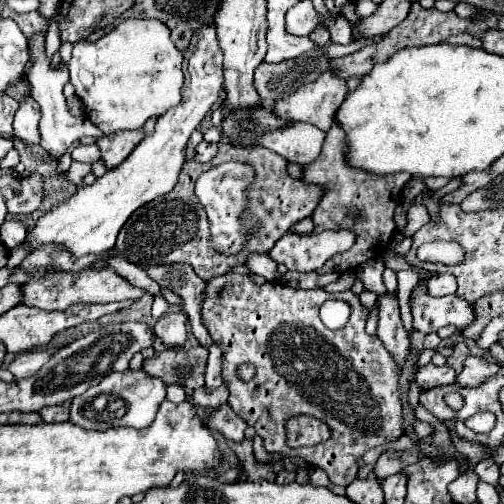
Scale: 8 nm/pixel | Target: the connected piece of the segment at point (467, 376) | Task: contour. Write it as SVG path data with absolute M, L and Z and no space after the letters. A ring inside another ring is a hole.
M467 358L463 372L457 376L457 384L463 388L481 386L491 376L495 376L499 368L501 368L499 364L487 364L483 358Z

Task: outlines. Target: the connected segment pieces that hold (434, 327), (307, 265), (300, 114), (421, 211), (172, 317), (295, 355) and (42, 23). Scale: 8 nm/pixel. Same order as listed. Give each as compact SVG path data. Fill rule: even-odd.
M419 282L409 298L411 316L413 316L413 330L429 334L437 332L441 326L453 324L457 330L467 328L473 318L473 306L465 304L465 300L459 300L457 296L429 296L425 282Z
M287 232L271 248L269 256L277 264L285 264L287 270L315 272L331 256L349 250L355 242L353 232L319 232L319 234L291 234Z
M331 70L323 72L315 82L309 82L305 86L301 86L295 94L291 94L289 98L285 100L279 100L273 104L273 112L281 118L287 118L287 120L293 120L293 122L311 122L315 124L317 128L321 130L327 130L331 124L333 124L333 114L337 112L341 100L345 100L345 94L349 92L347 88L347 82L333 76Z
M414 203L411 205L412 206L410 206L407 215L407 225L402 230L405 237L410 237L431 220L428 210L425 206L415 206Z
M169 312L161 320L157 320L153 332L167 348L183 348L187 340L185 322L187 322L185 312Z
M223 274L223 276L217 276L217 278L211 278L207 280L207 286L205 286L205 292L203 292L203 304L201 304L201 320L205 324L205 328L209 330L213 342L221 348L223 356L221 356L221 376L223 376L223 382L225 386L229 388L229 406L233 408L233 412L237 416L241 416L251 428L257 430L257 434L263 438L263 444L265 444L265 450L269 454L281 454L283 458L291 458L291 456L299 456L303 458L309 466L313 468L321 468L327 472L329 480L333 484L341 484L341 486L349 486L355 478L357 478L357 472L359 472L359 464L357 460L371 448L375 446L383 446L383 444L391 444L395 442L405 430L403 430L403 400L401 400L401 394L399 394L399 376L401 376L401 368L397 368L397 364L393 362L391 354L385 350L385 346L381 344L381 340L377 336L369 336L365 332L365 308L361 306L359 302L359 296L355 296L353 292L337 292L337 294L329 294L325 292L323 288L313 288L313 290L297 290L297 288L289 288L289 286L283 286L279 282L265 282L265 284L255 284L251 278L247 276L241 276L241 274ZM327 298L337 298L337 300L345 300L349 306L351 306L351 314L349 314L349 322L339 328L339 330L329 330L321 318L319 318L319 306L327 300ZM241 364L253 364L257 374L251 382L241 382L237 378L237 366ZM295 414L309 414L313 418L319 418L323 420L331 430L333 430L333 436L323 442L323 444L317 444L317 446L311 446L307 450L289 450L287 444L285 444L285 420L289 420L291 416Z
M3 8L1 10L1 16L3 18L11 18L11 20L15 20L17 22L17 26L21 28L21 32L27 36L27 40L31 40L35 34L39 34L39 32L47 32L47 28L49 28L49 18L43 18L39 12L29 12L29 14L17 14L17 12L13 12L13 10L9 10L9 8Z

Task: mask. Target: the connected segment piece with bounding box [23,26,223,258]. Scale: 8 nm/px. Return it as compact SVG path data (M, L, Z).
M205 26L199 30L199 34L195 34L187 52L187 74L189 92L183 92L183 100L159 116L153 136L141 140L141 144L137 144L125 162L113 170L107 170L101 178L95 180L95 184L81 186L71 198L53 206L37 220L35 228L23 240L31 252L43 248L45 244L59 244L75 258L111 250L121 226L139 206L173 190L181 166L185 164L187 140L223 90L223 52L217 44L215 26Z

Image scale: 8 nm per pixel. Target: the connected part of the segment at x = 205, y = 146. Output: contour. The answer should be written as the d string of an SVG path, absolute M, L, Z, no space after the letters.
M201 142L201 144L197 146L197 156L195 156L195 160L197 160L197 162L211 162L211 160L215 158L215 154L217 154L217 144Z

